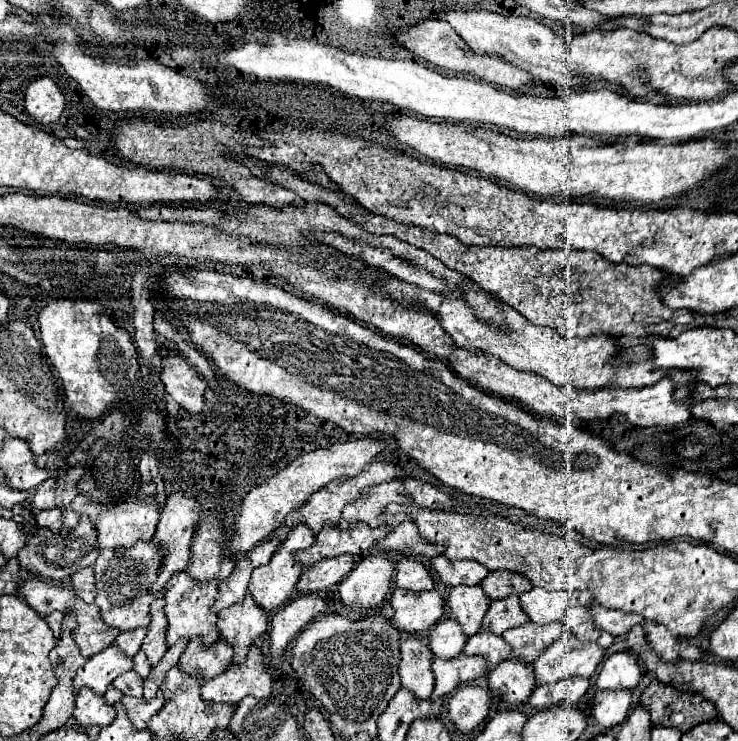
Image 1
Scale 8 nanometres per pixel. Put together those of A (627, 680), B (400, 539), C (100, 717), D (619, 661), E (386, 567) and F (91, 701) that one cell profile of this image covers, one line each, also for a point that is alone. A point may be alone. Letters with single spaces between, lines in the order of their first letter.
A D
B
C F
E

